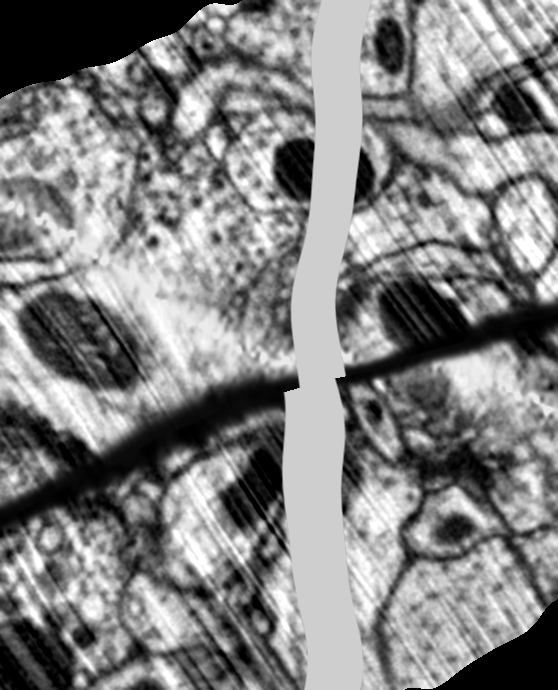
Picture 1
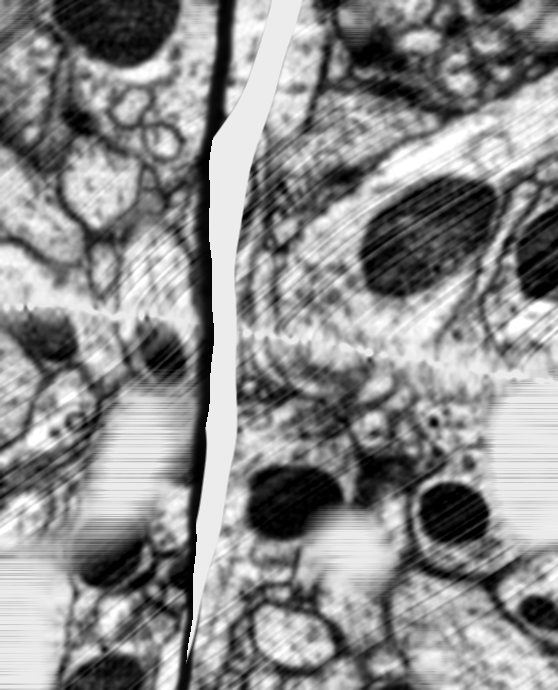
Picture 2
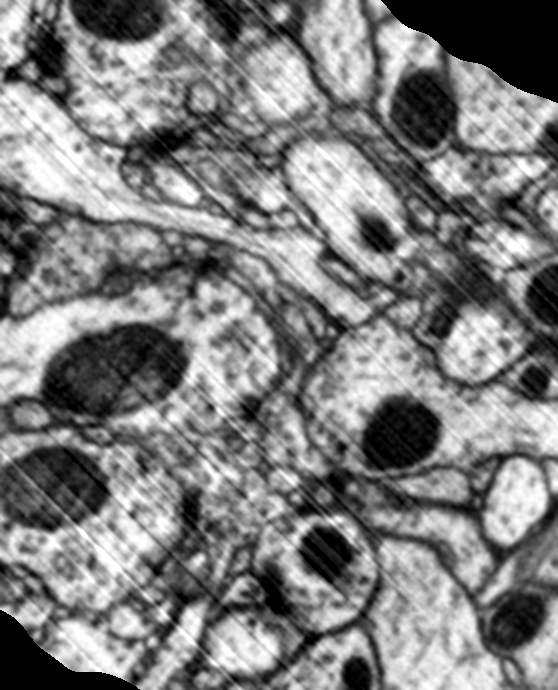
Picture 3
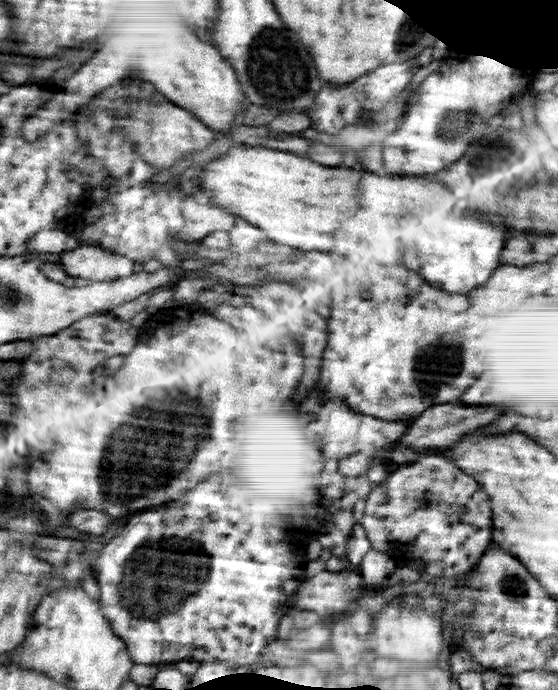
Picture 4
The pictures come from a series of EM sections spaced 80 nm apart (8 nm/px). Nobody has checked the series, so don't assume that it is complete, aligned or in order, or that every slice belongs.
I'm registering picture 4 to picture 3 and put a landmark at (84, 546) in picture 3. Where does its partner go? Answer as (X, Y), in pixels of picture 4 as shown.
(215, 612)

